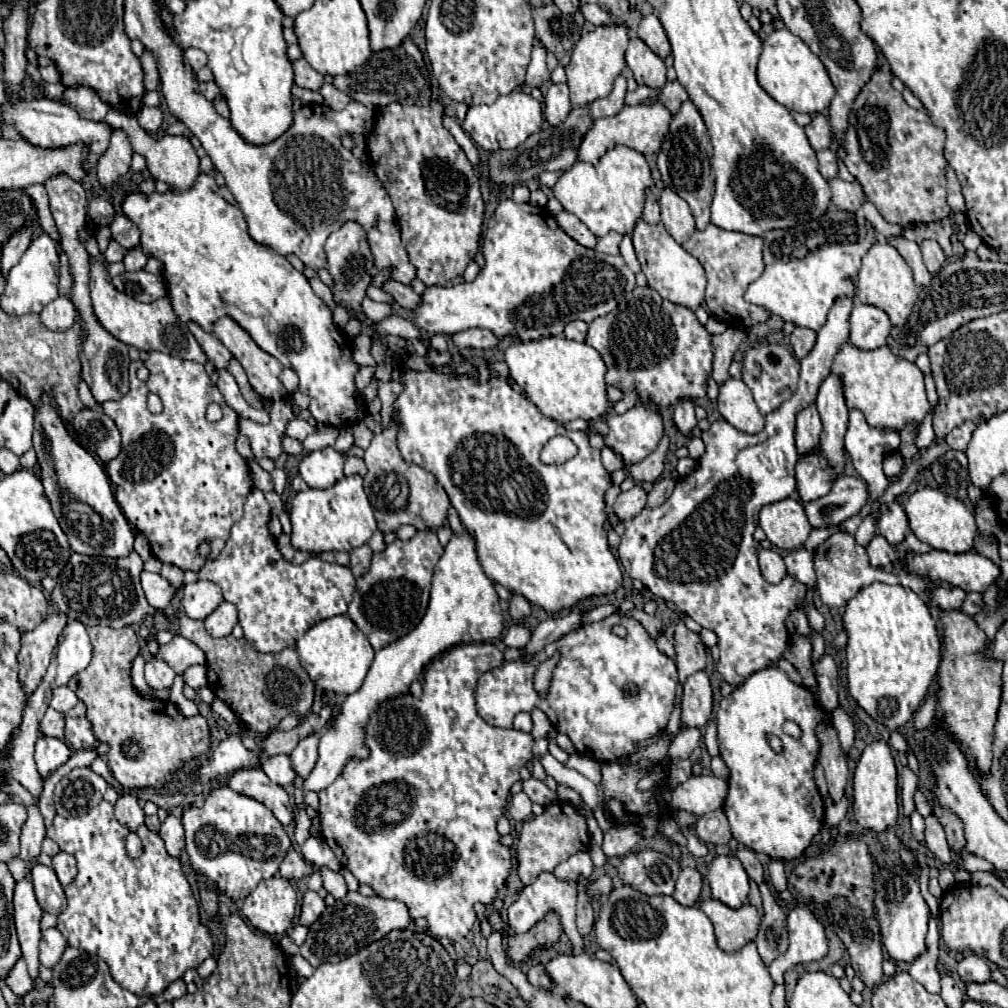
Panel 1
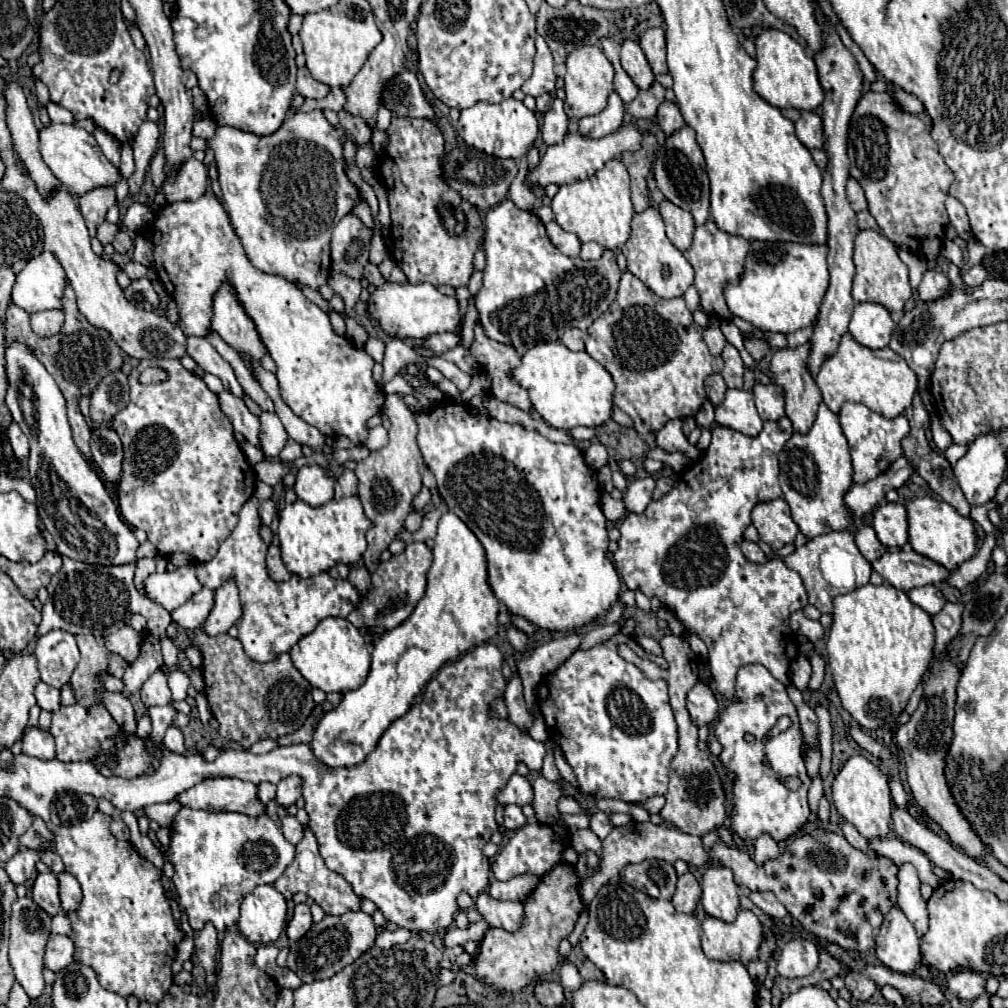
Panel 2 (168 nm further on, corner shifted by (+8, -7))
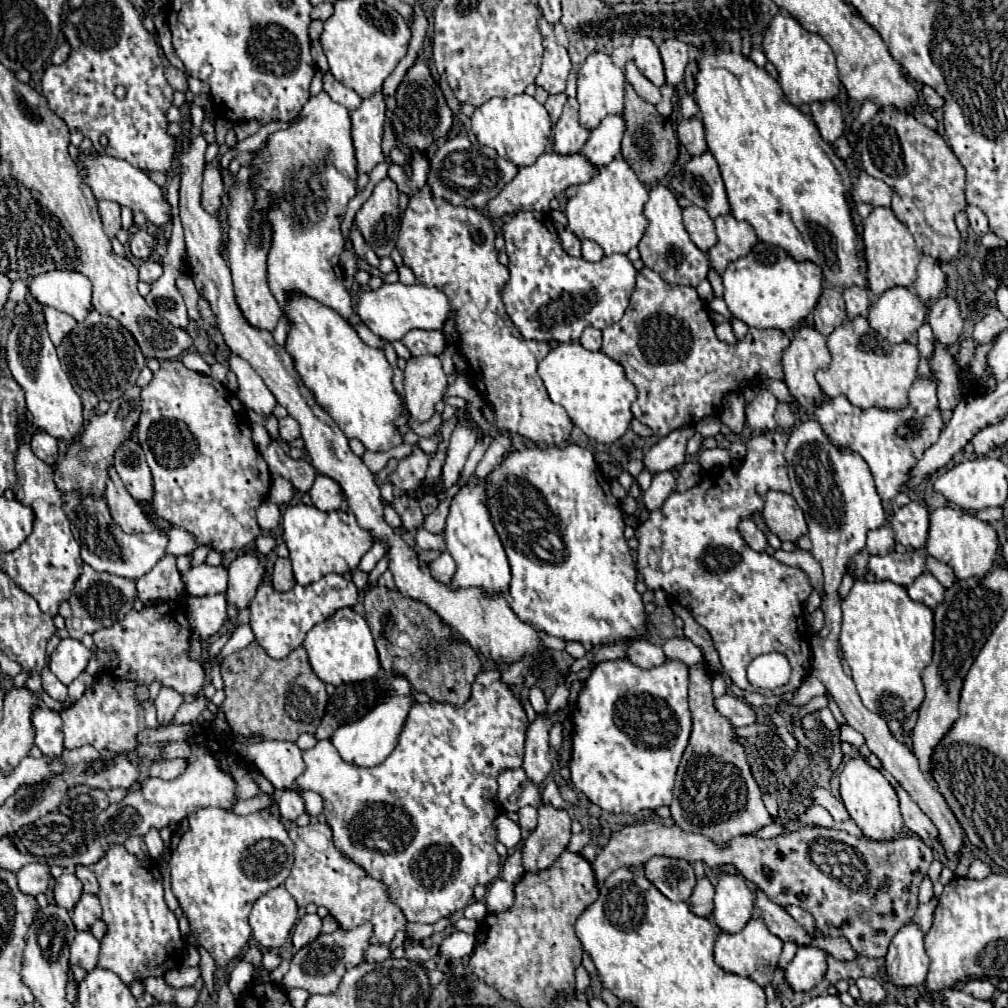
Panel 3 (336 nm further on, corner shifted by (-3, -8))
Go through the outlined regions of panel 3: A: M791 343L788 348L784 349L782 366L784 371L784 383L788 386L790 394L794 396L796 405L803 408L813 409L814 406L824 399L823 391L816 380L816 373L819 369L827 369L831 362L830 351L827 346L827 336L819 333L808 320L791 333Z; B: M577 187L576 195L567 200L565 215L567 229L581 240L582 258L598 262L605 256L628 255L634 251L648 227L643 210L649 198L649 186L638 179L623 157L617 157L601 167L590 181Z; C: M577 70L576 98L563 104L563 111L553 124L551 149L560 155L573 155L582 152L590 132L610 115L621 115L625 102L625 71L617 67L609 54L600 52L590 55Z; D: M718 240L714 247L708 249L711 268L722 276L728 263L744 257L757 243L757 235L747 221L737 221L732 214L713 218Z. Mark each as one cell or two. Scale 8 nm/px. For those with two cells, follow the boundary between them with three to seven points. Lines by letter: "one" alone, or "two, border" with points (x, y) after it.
A: one
B: two, border (581, 240), (589, 238), (594, 241), (604, 256)
C: two, border (576, 98), (578, 121), (590, 131)
D: one

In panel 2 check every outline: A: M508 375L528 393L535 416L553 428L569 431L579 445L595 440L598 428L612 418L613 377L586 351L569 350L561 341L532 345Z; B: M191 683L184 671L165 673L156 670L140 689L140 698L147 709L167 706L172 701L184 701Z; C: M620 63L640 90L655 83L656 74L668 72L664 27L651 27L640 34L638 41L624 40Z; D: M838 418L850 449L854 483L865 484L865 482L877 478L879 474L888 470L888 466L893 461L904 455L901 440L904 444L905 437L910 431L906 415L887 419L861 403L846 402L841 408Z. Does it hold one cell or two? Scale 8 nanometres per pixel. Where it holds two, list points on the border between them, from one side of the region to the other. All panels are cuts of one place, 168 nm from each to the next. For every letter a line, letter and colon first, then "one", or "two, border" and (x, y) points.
A: two, border (597, 428), (591, 425), (576, 425), (569, 431)
B: two, border (168, 673), (167, 684), (172, 700)
C: two, border (638, 41), (651, 70), (655, 74)
D: one

